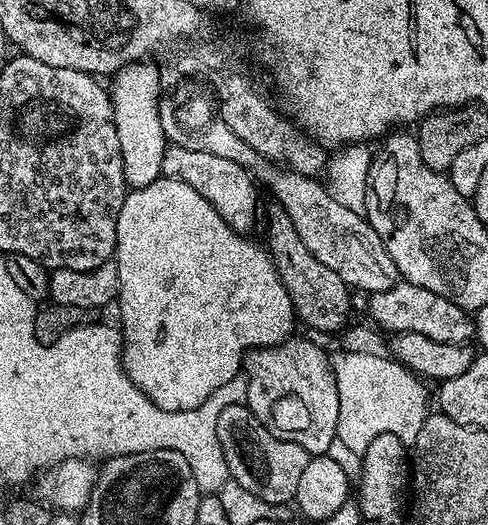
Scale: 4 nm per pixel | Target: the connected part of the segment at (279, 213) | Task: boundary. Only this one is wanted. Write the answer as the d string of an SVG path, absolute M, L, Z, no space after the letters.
M275 201L269 202L269 204L266 250L272 257L272 264L276 266L276 272L280 274L280 280L286 289L286 293L290 293L290 301L292 302L292 308L296 310L297 320L301 324L305 323L306 326L313 327L316 331L334 331L334 333L344 331L350 323L348 314L352 311L350 288L343 283L342 278L338 277L337 273L334 273L333 269L330 269L327 265L322 265L322 262L318 261L318 258L314 257L310 250L306 249L304 242L295 232L294 224L290 221L290 216L286 213L286 209Z

